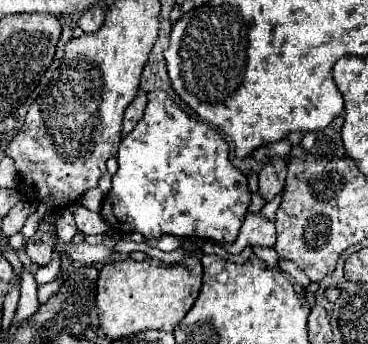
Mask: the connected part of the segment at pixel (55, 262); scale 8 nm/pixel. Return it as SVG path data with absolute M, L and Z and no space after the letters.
M54 234L52 238L54 239L54 247L52 250L52 258L50 263L46 266L39 267L38 271L34 273L34 279L36 279L36 283L38 283L38 285L48 283L48 281L54 281L54 279L56 279L56 275L58 275L58 269L60 269L61 260L56 250L59 239L56 234Z

